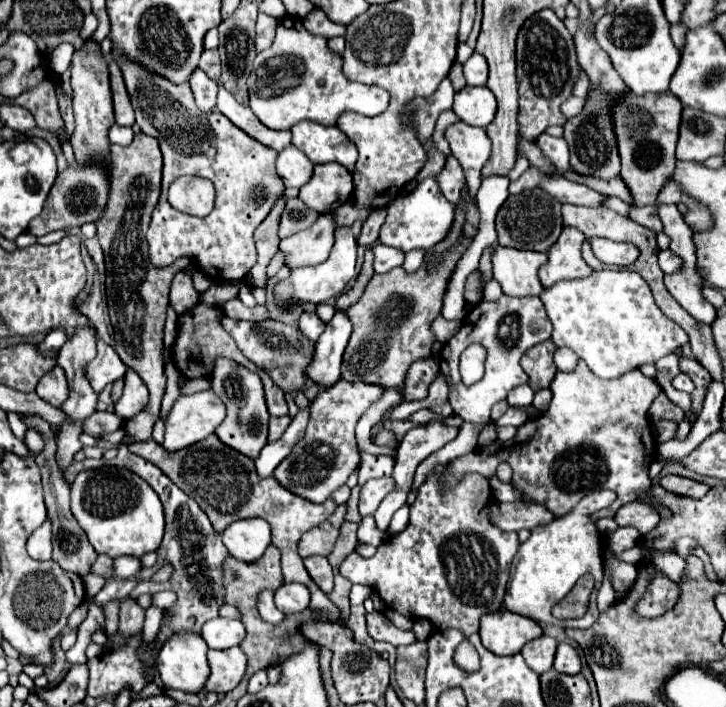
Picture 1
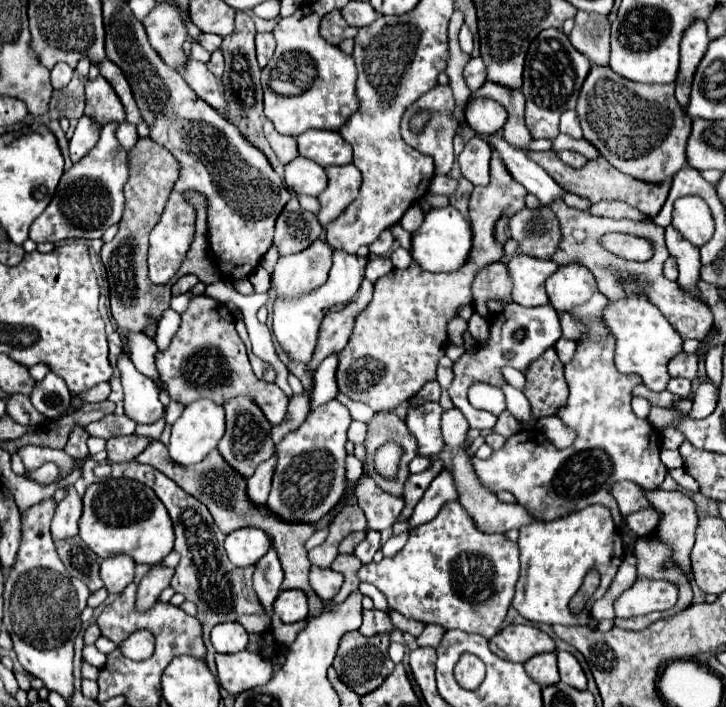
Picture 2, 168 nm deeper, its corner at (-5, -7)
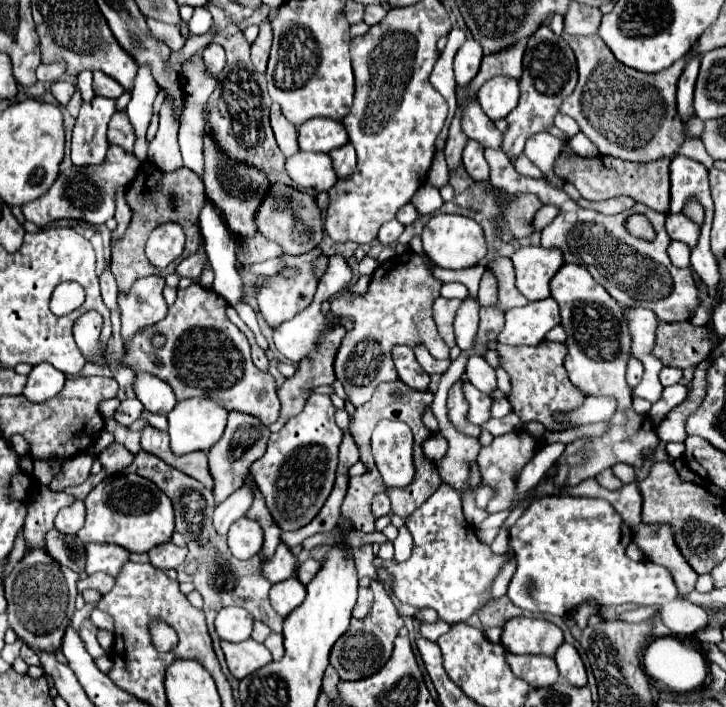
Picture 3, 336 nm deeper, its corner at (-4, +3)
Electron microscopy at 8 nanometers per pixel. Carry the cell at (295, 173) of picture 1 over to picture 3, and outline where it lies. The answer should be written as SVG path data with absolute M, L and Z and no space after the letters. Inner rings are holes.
M298 150L286 160L286 172L299 188L326 192L336 184L336 172L328 154Z

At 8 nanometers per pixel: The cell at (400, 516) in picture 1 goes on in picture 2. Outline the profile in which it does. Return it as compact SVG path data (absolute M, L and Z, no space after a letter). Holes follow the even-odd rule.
M403 532L403 534L399 534L399 536L391 536L383 546L381 546L381 552L383 552L383 556L387 556L387 558L391 558L391 556L395 556L403 546L405 546L405 542L407 542L407 532Z

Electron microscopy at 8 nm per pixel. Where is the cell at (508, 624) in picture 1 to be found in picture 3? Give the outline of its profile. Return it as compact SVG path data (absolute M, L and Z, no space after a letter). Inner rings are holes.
M512 618L512 620L508 620L502 628L502 638L500 638L500 644L512 654L546 654L546 656L554 656L556 648L562 642L564 642L562 630L558 626L554 626L552 622L540 620L540 618Z

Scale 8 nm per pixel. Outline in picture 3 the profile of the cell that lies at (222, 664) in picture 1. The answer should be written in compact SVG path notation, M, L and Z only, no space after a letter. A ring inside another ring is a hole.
M248 638L240 644L230 644L230 642L220 642L222 652L226 656L228 670L234 678L242 680L248 674L256 672L258 668L266 666L272 662L272 654L264 644L258 644L256 640Z

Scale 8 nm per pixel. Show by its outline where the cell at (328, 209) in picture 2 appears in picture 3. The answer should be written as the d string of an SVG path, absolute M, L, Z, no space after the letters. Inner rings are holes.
M348 142L346 146L330 152L330 158L332 158L332 164L334 164L334 170L336 170L336 176L342 180L342 178L348 178L352 172L354 172L354 166L356 166L356 152L352 148L352 144Z

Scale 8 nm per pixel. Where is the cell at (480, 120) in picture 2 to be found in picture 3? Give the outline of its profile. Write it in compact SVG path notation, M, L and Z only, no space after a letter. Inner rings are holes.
M492 78L478 90L478 104L490 120L506 118L518 104L520 90L514 78Z

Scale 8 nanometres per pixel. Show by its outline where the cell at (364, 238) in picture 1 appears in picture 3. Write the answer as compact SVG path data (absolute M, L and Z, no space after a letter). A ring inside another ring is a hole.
M398 220L386 222L386 224L380 228L380 232L378 232L380 244L384 244L384 246L394 246L396 240L398 240L398 236L402 234L402 230L404 230L404 226L402 226Z

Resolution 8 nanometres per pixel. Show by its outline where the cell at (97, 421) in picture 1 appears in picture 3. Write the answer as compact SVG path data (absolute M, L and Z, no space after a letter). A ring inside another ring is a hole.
M132 398L132 400L124 400L124 402L118 406L114 418L116 418L118 422L124 422L126 426L130 426L132 422L136 422L136 420L140 418L142 410L144 410L144 406L142 406L136 398Z

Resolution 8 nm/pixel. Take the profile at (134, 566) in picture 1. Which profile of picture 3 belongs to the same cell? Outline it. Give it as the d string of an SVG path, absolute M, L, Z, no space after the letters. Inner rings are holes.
M86 544L86 572L106 572L116 578L122 566L130 560L130 552L122 550L122 546L106 546L106 544Z

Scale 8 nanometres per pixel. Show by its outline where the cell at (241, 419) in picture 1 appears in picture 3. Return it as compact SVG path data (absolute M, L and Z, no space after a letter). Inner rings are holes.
M236 410L228 414L228 424L222 438L208 450L208 464L216 482L214 486L216 502L222 502L224 498L228 498L238 486L242 486L246 478L250 478L250 466L252 462L262 458L262 454L266 452L268 438L270 438L268 426L264 426L256 416L236 412Z

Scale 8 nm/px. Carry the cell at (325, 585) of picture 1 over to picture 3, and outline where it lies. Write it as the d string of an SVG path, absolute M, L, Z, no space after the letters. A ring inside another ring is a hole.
M308 558L308 560L306 560L304 564L300 564L300 568L298 568L298 580L300 580L302 584L308 584L308 582L320 572L320 568L322 568L322 562Z

